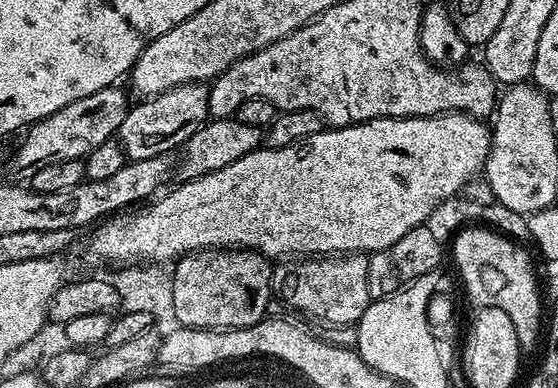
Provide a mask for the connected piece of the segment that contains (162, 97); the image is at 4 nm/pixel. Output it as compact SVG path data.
M186 82L161 92L155 98L136 103L128 109L125 120L121 120L117 135L123 157L128 162L149 160L149 156L170 155L178 151L209 118L209 89L201 82Z

